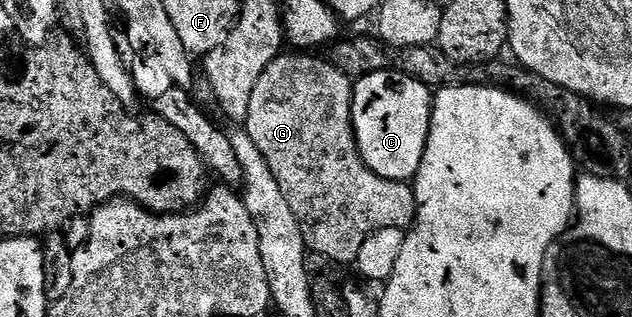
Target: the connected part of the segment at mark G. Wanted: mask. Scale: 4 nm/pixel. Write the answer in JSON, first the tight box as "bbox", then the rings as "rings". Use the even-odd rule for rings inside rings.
{"bbox":[245,51,416,266],"rings":[[[287,51],[277,59],[273,59],[273,63],[269,63],[269,67],[265,67],[265,75],[261,75],[261,79],[257,79],[257,87],[253,87],[253,96],[249,98],[249,111],[245,122],[245,132],[249,135],[249,139],[253,139],[253,143],[257,143],[257,151],[261,151],[269,171],[273,173],[273,179],[277,179],[277,187],[281,187],[281,195],[285,195],[285,203],[289,203],[289,211],[293,211],[293,215],[297,215],[297,219],[301,223],[301,235],[305,239],[308,250],[312,254],[320,253],[321,256],[328,257],[329,260],[336,261],[339,265],[348,266],[357,259],[357,251],[361,251],[361,243],[365,243],[365,239],[369,239],[369,235],[373,235],[385,227],[397,227],[404,231],[410,229],[415,224],[416,206],[415,191],[408,182],[390,181],[384,177],[378,177],[363,161],[363,156],[359,154],[351,118],[352,92],[352,78],[346,77],[337,66],[331,64],[330,60],[323,58],[322,61],[319,55],[312,55],[307,51]]]}

